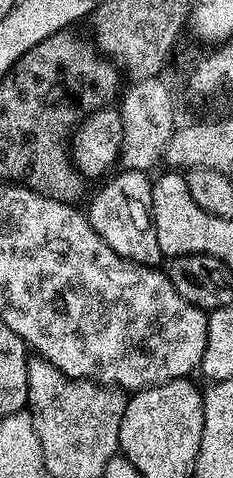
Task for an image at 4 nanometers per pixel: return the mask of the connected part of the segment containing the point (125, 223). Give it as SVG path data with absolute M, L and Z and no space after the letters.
M139 169L120 171L117 177L109 176L109 181L93 195L86 216L94 231L118 255L139 265L156 267L161 264L162 254L152 229L152 181L148 176Z

